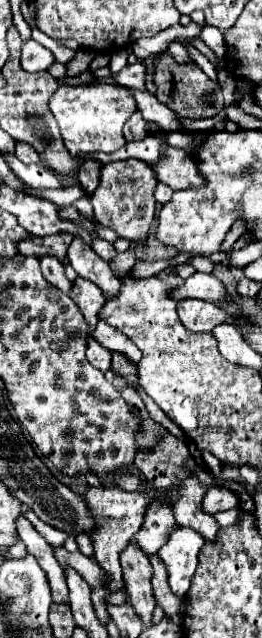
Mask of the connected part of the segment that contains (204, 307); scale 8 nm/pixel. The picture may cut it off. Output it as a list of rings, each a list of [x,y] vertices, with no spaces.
[[[182,299],[178,303],[178,317],[182,325],[192,333],[208,333],[220,323],[234,325],[236,315],[224,315],[220,307],[202,299]]]

